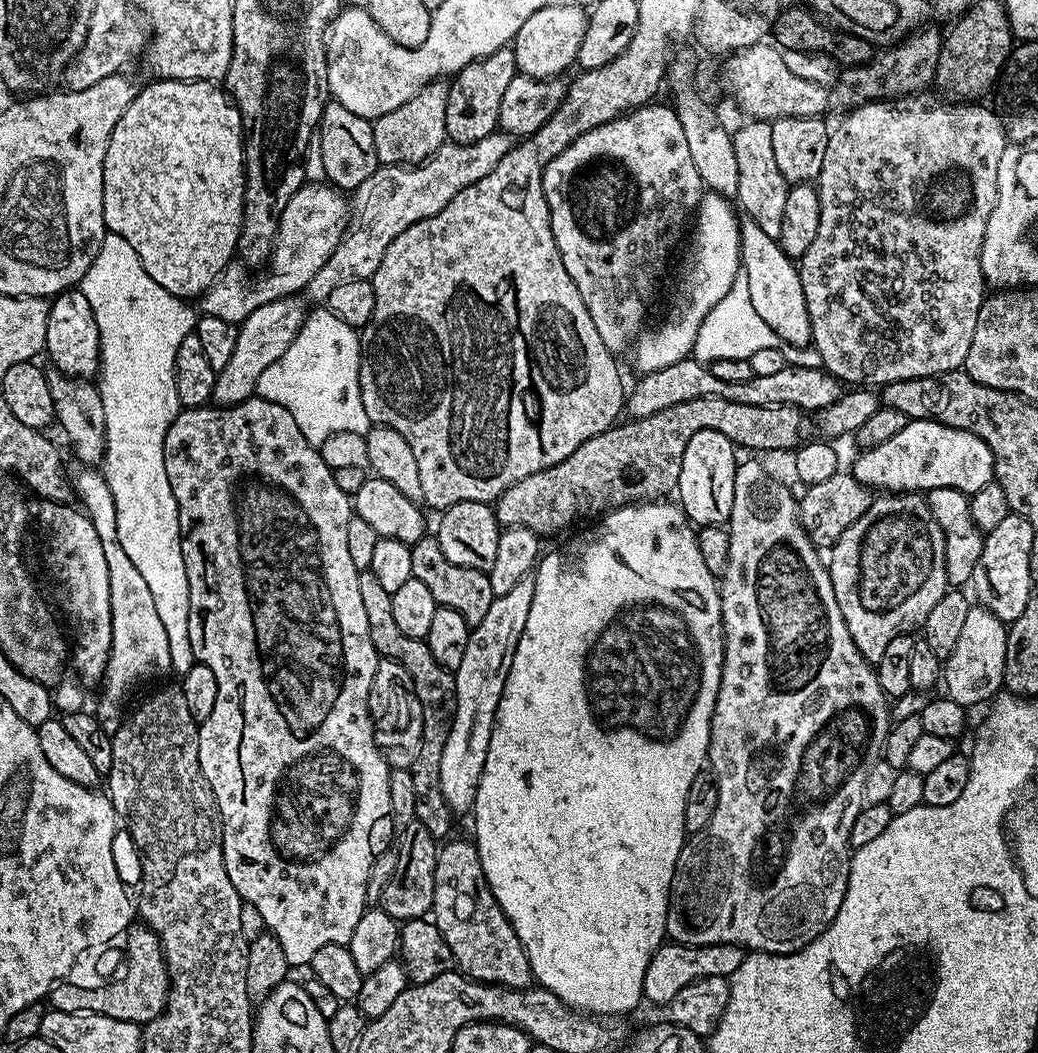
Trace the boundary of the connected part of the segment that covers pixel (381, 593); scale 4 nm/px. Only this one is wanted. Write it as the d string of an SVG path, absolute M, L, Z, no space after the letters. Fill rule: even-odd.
M371 570L361 571L358 590L362 593L362 606L366 606L366 626L370 626L370 642L374 642L377 657L396 660L406 666L406 674L410 674L412 679L414 698L422 706L422 746L418 750L418 758L414 758L411 766L416 820L422 822L422 826L426 826L432 836L447 837L447 832L452 828L454 813L442 794L440 775L442 750L446 750L446 738L450 738L450 726L456 713L456 677L449 669L434 662L434 654L430 654L427 639L419 640L410 638L410 634L402 634L402 629L394 623L392 593L380 585Z

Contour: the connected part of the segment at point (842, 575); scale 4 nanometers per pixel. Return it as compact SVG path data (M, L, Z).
M919 492L877 495L866 514L862 514L862 518L858 518L858 522L854 522L854 526L845 530L842 538L832 545L830 555L832 561L829 559L826 567L834 586L834 598L838 598L838 610L842 610L854 646L858 646L862 658L873 666L896 636L911 633L915 624L916 627L923 625L926 614L934 610L938 598L950 588L942 526L938 526L927 499Z

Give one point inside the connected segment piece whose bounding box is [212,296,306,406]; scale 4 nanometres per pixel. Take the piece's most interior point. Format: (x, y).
(264, 335)

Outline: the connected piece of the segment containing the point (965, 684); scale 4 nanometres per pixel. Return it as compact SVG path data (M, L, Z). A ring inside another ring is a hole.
M979 606L969 607L966 614L966 623L962 626L962 634L954 650L942 664L942 688L945 688L947 699L965 706L991 701L1001 691L1004 683L1004 663L1006 662L1007 632L1005 621L994 618L988 608Z

